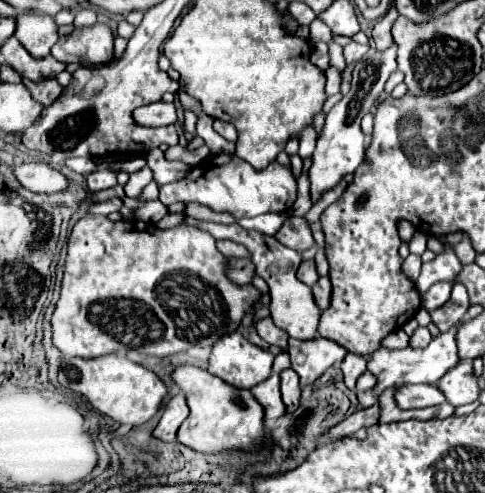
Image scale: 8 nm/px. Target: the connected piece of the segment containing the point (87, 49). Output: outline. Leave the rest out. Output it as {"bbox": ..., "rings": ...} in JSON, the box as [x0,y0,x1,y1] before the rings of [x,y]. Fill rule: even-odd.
{"bbox":[52,22,114,66],"rings":[[[96,22],[94,26],[74,28],[70,34],[62,36],[52,46],[52,56],[62,62],[80,62],[88,66],[112,60],[112,48],[114,32],[108,24]]]}

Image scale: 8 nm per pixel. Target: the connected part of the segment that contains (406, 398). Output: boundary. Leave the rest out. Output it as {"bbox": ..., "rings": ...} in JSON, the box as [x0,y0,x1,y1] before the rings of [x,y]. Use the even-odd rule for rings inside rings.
{"bbox":[396,384,446,410],"rings":[[[406,384],[396,390],[396,404],[404,410],[408,408],[428,408],[444,404],[446,398],[438,386],[432,384]]]}

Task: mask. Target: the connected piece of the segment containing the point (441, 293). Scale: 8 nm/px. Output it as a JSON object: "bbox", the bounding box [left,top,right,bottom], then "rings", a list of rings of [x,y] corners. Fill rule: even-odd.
{"bbox":[424,282,452,312],"rings":[[[438,282],[438,284],[434,284],[426,292],[426,296],[424,296],[424,308],[430,312],[430,310],[436,310],[442,304],[446,304],[448,298],[450,298],[450,290],[452,290],[450,282]]]}

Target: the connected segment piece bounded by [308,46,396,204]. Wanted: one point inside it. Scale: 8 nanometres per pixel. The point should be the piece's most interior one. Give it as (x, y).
(341, 146)

